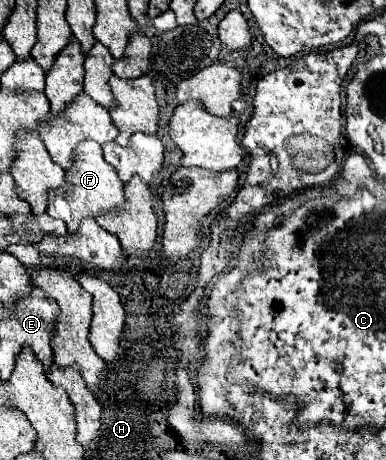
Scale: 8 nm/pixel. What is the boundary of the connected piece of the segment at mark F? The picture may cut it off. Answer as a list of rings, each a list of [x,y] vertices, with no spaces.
[[[85,141],[75,149],[75,165],[65,173],[65,177],[67,177],[67,187],[63,191],[57,189],[55,193],[49,195],[47,213],[53,219],[65,221],[69,233],[79,231],[79,225],[83,219],[87,219],[87,217],[97,219],[97,217],[109,215],[109,213],[121,209],[125,203],[123,183],[119,181],[115,167],[105,163],[103,149],[95,141]]]

